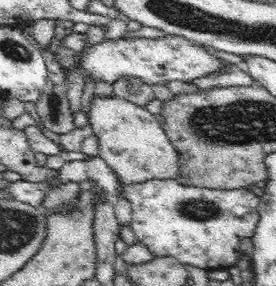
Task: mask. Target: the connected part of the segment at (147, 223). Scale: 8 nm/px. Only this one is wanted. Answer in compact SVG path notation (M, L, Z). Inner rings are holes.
M98 156L90 160L67 161L57 170L57 179L71 180L74 182L92 181L99 184L113 198L126 199L131 202L131 223L129 226L137 239L149 248L149 252L155 257L168 256L178 259L181 264L193 266L201 270L228 269L236 266L240 258L239 247L241 239L247 239L252 234L258 220L256 207L259 198L249 188L211 188L183 184L177 178L148 178L143 183L121 183L119 176Z

